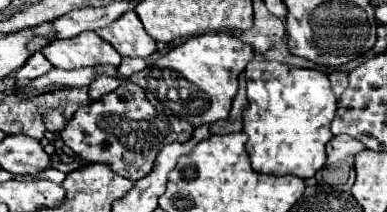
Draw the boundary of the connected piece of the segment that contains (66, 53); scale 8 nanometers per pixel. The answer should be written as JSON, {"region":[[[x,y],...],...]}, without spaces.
{"region":[[[81,32],[69,40],[55,40],[45,46],[43,56],[55,66],[63,70],[75,70],[97,64],[121,64],[119,52],[95,32]]]}

